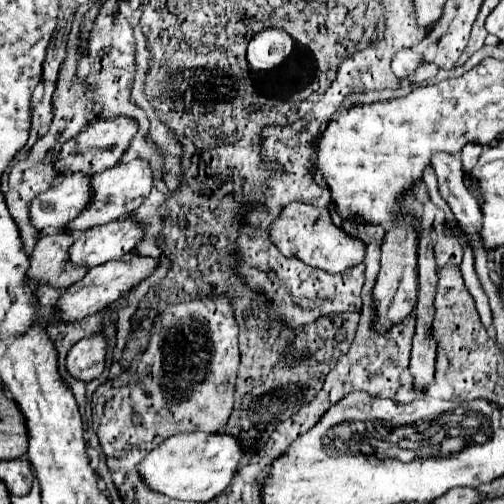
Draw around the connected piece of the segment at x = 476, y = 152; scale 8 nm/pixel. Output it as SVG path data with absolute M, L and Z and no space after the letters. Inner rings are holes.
M469 143L467 147L463 147L461 151L461 161L463 161L463 167L469 169L469 167L475 167L479 155L481 155L483 147L481 145L475 145L475 143Z

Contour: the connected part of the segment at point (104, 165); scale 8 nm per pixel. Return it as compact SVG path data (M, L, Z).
M95 119L79 135L75 135L63 145L61 155L55 165L61 173L81 171L87 175L95 175L99 171L105 171L121 161L137 129L139 129L139 123L133 119Z

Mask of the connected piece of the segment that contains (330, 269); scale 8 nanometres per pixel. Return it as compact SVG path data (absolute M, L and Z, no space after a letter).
M289 203L281 211L281 217L271 225L271 239L285 257L297 257L315 269L325 269L327 273L343 273L345 269L363 263L367 245L357 235L335 225L329 209L307 203Z

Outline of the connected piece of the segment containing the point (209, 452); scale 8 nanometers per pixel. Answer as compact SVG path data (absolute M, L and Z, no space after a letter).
M177 433L165 439L159 447L155 447L139 465L139 473L145 479L145 483L163 495L169 495L171 499L179 501L211 501L219 497L229 485L231 479L237 475L239 461L245 455L243 443L229 433Z

